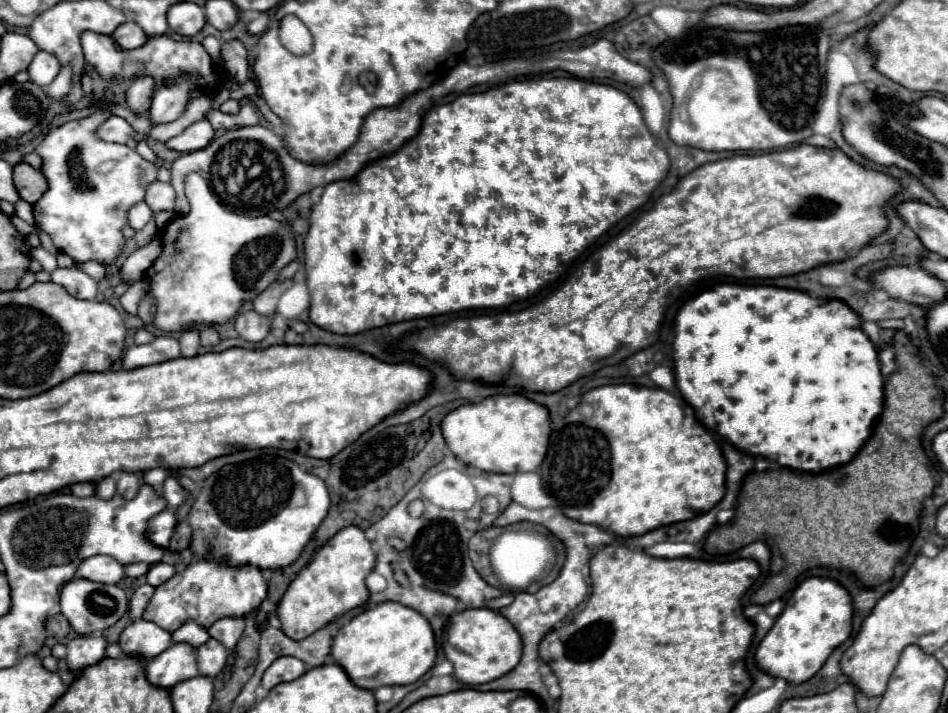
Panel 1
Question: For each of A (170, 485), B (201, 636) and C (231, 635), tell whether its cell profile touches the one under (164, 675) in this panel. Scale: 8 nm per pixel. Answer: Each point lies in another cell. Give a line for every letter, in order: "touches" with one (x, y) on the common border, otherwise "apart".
A: apart
B: touches (185, 642)
C: apart

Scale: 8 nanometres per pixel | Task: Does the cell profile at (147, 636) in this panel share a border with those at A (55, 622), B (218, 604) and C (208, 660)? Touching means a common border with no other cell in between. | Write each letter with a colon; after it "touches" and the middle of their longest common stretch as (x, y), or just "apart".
A: apart
B: touches (156, 624)
C: apart

